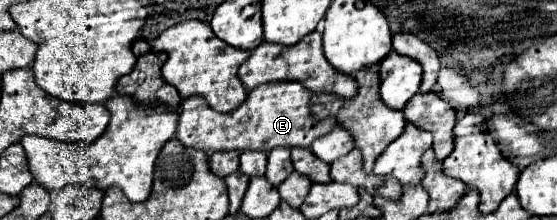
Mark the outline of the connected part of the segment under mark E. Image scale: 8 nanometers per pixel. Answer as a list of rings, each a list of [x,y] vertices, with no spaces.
[[[274,81],[268,85],[258,85],[250,91],[248,99],[230,113],[218,113],[200,97],[194,95],[180,105],[180,117],[176,127],[176,137],[186,147],[202,149],[202,151],[220,151],[220,149],[236,149],[236,151],[272,151],[274,147],[310,147],[310,143],[326,135],[334,123],[330,119],[318,121],[310,115],[310,95],[298,81]]]

